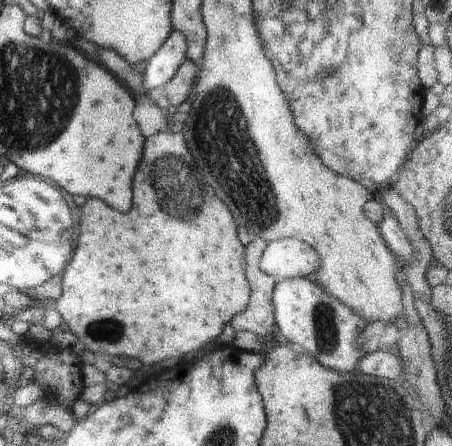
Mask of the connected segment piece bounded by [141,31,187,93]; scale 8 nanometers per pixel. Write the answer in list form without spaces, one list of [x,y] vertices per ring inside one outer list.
[[[172,31],[160,50],[148,60],[148,66],[141,74],[141,86],[150,93],[159,93],[186,59],[186,48],[185,37]]]

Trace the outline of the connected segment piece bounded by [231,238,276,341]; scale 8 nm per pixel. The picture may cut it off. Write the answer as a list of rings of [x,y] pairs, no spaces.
[[[260,238],[252,240],[252,242],[246,246],[245,278],[250,288],[250,299],[247,308],[232,318],[231,325],[234,331],[250,332],[265,341],[270,339],[275,324],[275,319],[273,318],[273,291],[276,282],[270,276],[263,274],[259,270],[259,261],[262,257],[264,246],[266,246],[266,242],[260,240]]]

